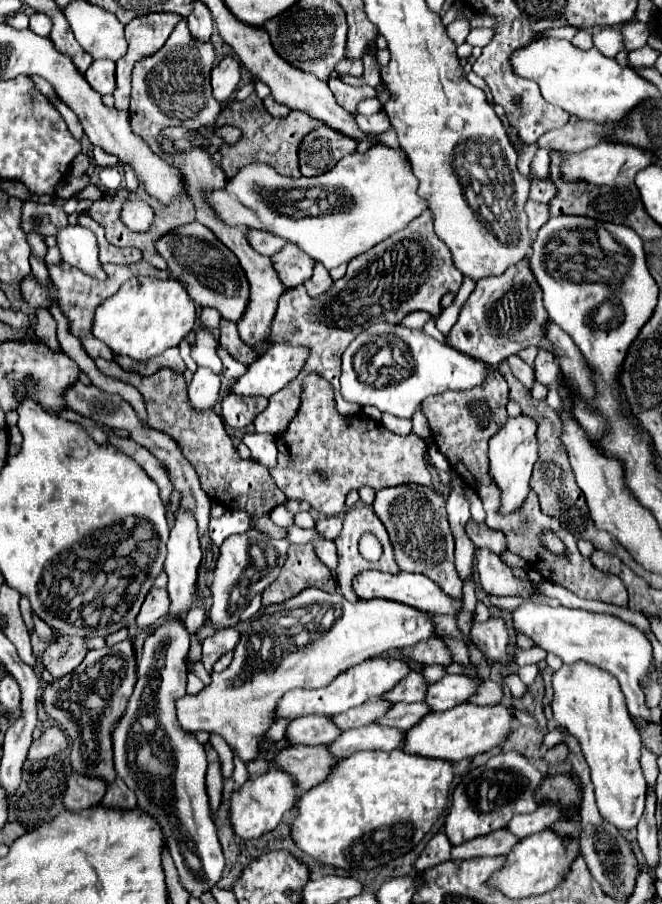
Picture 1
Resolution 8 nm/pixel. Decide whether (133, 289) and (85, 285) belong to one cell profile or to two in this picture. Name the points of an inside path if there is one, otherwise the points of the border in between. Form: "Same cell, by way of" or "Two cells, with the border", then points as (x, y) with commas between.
Two cells, with the border (92, 326), (95, 309), (106, 298), (116, 294), (120, 286), (130, 280), (132, 276), (147, 276), (157, 279), (169, 279), (170, 276)

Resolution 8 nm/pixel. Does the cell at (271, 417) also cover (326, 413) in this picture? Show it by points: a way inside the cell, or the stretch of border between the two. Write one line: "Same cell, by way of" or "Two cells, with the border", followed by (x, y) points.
Two cells, with the border (277, 437), (286, 432), (290, 422), (294, 419), (303, 377), (307, 375)

